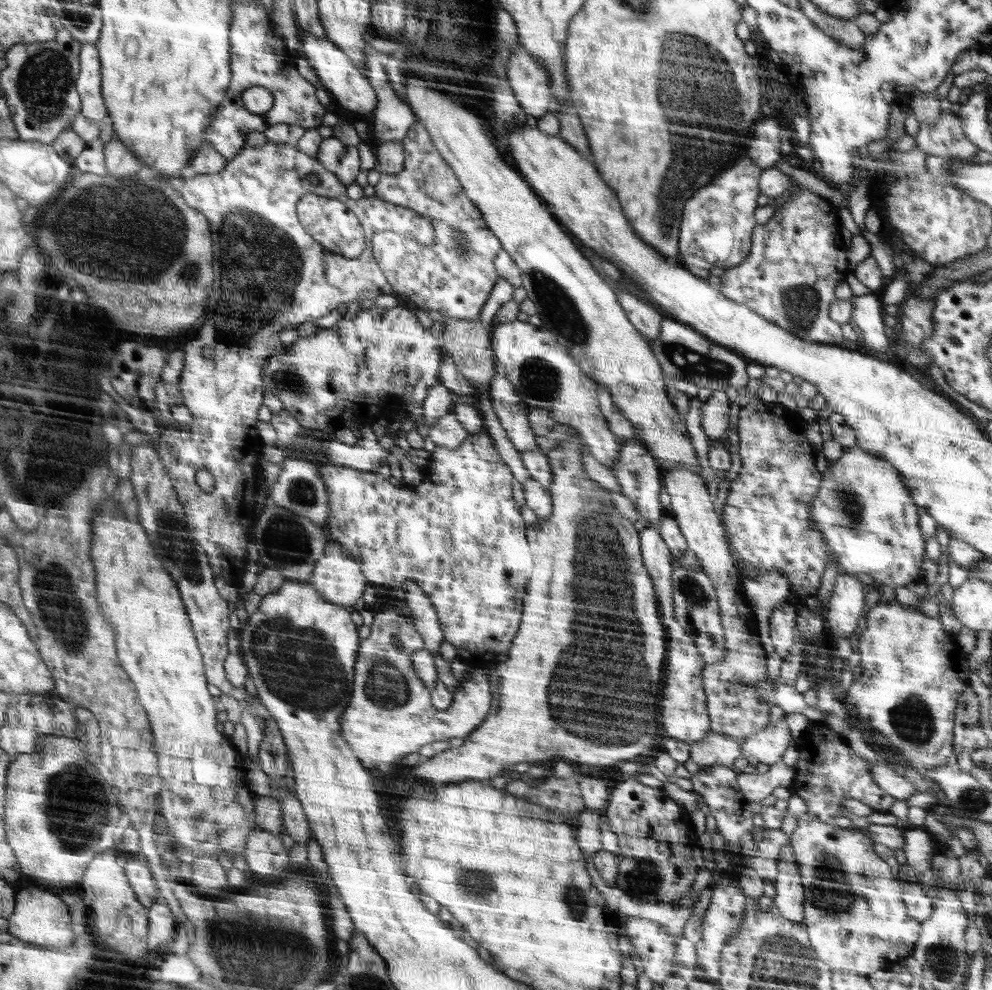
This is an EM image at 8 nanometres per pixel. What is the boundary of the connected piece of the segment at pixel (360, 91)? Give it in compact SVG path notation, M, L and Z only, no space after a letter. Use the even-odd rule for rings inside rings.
M312 33L301 34L300 53L312 65L316 71L316 77L320 80L321 87L350 113L356 116L374 115L378 108L378 96L376 90L370 85L368 78L357 69L349 55L338 45L329 41L327 37L317 37Z

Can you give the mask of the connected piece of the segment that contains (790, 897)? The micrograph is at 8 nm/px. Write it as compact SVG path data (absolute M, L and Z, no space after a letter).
M790 845L780 849L777 875L773 884L776 892L773 904L782 916L793 921L804 920L805 889L801 883L800 868L795 860L795 852Z

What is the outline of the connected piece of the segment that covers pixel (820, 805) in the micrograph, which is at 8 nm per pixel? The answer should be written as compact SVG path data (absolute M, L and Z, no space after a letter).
M824 723L812 724L807 732L797 739L798 760L794 764L792 784L787 787L791 794L800 796L806 803L806 814L826 824L832 824L833 818L842 816L845 798L859 800L873 810L890 810L896 798L890 796L877 783L871 766L865 759L852 752L830 726Z

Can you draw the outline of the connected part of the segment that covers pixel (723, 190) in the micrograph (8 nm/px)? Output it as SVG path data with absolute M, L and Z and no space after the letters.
M742 157L738 164L734 164L718 175L713 182L705 187L685 203L685 219L682 220L682 256L680 263L687 268L698 266L712 270L712 268L734 268L749 256L752 250L752 230L757 227L755 220L756 198L758 198L758 178L764 168L753 165L748 157Z

